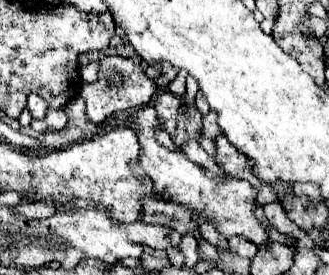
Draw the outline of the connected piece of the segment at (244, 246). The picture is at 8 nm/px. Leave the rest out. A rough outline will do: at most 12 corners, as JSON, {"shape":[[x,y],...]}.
{"shape":[[242,236],[230,238],[230,250],[242,258],[254,258],[258,248]]}

